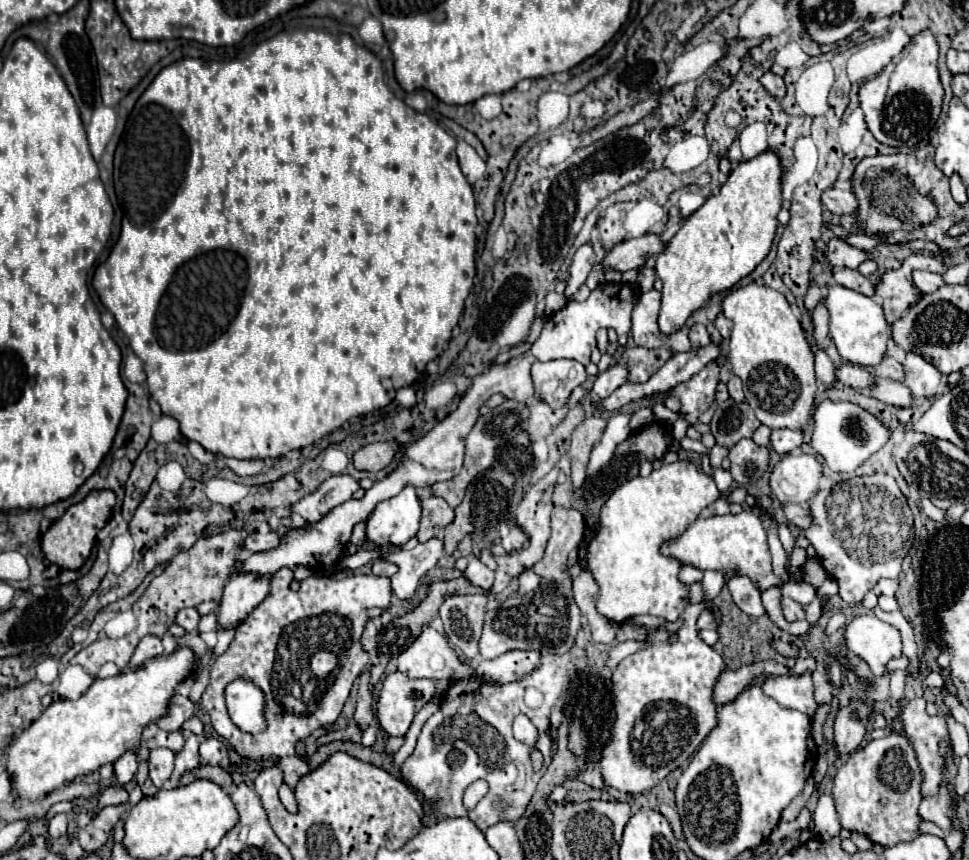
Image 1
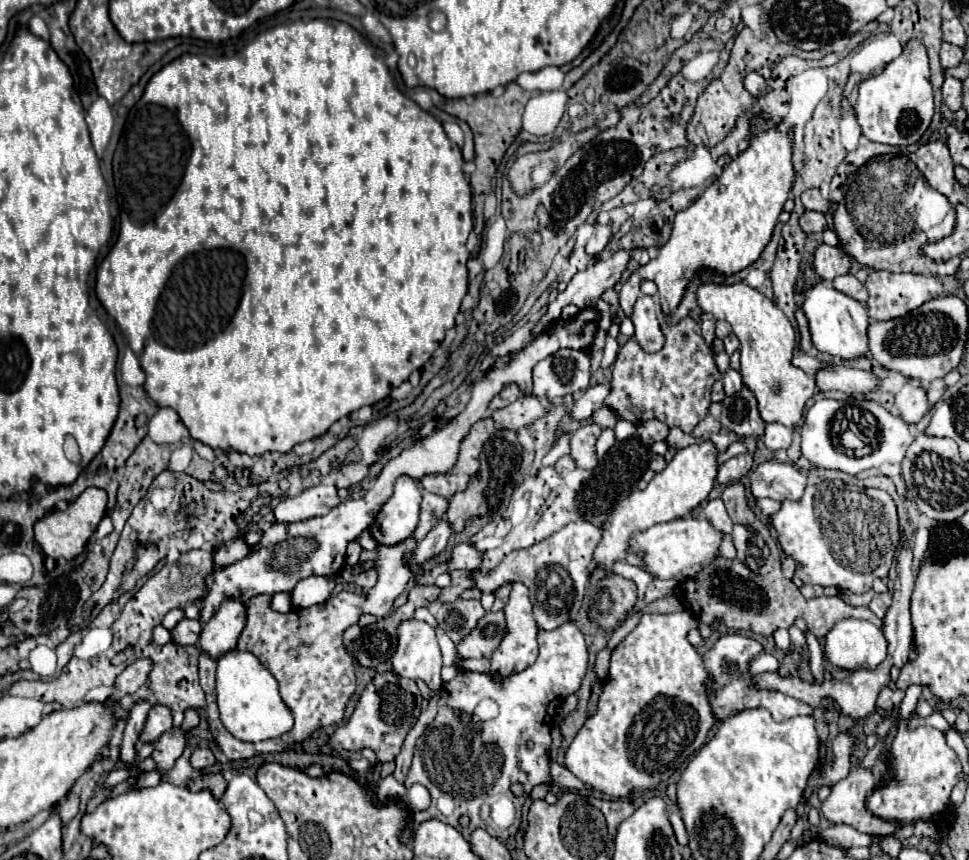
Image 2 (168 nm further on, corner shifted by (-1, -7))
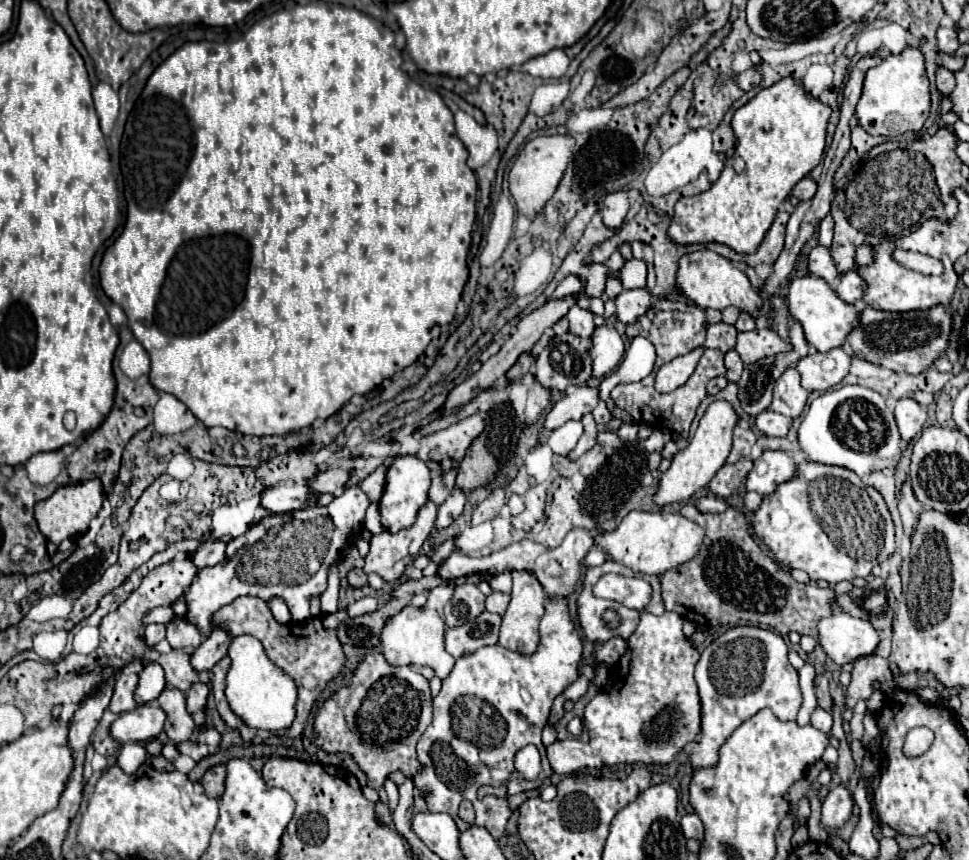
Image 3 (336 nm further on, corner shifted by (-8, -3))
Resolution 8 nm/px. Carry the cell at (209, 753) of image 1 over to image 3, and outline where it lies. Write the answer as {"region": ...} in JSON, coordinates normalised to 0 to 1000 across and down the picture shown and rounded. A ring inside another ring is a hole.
{"region":[[[190,860],[190,863],[182,865],[182,870],[184,870],[186,877],[192,877],[192,879],[196,879],[196,881],[202,884],[202,886],[217,877],[217,874],[215,874],[215,867],[213,867],[213,865],[206,865],[206,863],[202,863],[202,860]]]}

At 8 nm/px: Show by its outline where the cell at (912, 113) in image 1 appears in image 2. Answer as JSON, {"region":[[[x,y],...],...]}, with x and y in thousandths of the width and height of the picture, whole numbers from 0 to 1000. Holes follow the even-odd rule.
{"region":[[[938,47],[932,63],[917,72],[913,81],[886,98],[886,112],[882,121],[882,135],[891,151],[891,158],[901,165],[920,170],[940,170],[961,144],[965,130],[963,100],[959,95],[959,67],[950,47]]]}

